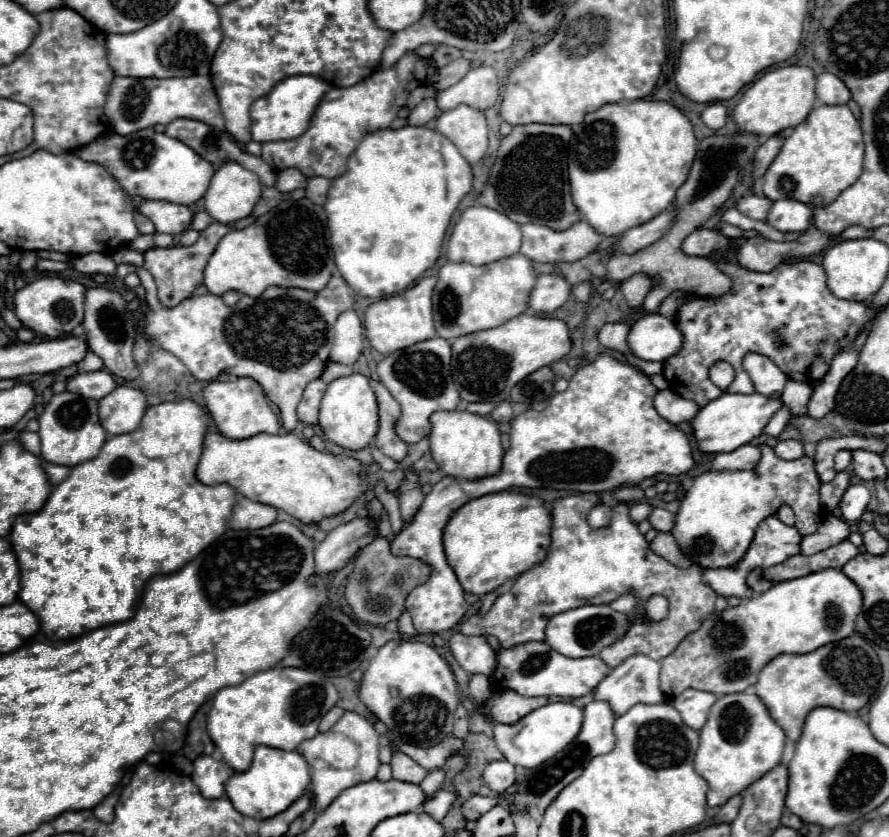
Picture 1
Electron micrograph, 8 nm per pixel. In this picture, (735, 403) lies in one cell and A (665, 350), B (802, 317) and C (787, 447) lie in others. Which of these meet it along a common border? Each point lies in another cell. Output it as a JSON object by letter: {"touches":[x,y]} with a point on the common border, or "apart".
{"A":"apart","B":{"touches":[740,393]},"C":"apart"}

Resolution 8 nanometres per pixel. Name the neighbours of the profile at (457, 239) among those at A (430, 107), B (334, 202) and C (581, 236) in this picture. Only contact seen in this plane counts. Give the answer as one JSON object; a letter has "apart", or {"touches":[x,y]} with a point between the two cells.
{"A":"apart","B":{"touches":[446,238]},"C":{"touches":[521,239]}}

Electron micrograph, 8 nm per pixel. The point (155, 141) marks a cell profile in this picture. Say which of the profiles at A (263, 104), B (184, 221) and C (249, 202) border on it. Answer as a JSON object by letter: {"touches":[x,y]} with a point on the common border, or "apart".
{"A":"apart","B":{"touches":[167,201]},"C":{"touches":[209,183]}}

